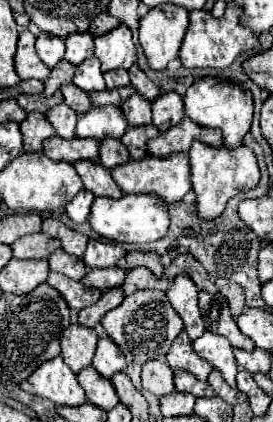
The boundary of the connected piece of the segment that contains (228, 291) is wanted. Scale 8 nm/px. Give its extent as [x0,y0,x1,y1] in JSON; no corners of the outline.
[216,278,244,318]

